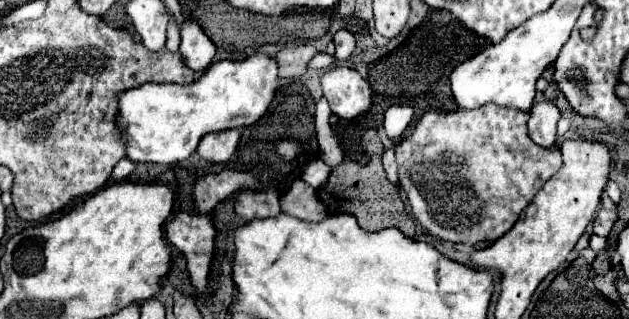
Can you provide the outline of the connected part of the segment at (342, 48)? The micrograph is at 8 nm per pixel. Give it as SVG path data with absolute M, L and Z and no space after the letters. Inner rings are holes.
M340 29L336 31L334 35L334 43L336 43L336 59L348 59L352 53L354 53L354 47L356 47L356 41L354 41L354 35L346 29Z

